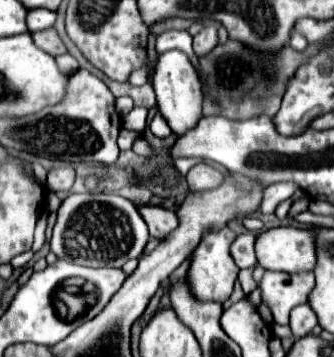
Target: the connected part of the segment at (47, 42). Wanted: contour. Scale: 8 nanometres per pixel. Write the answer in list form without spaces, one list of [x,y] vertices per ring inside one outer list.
[[[47,28],[47,30],[41,30],[41,32],[33,32],[31,36],[33,36],[35,44],[39,48],[45,48],[45,52],[49,52],[51,56],[61,56],[61,54],[67,52],[67,48],[65,48],[65,44],[59,38],[59,34],[57,34],[55,28]]]

